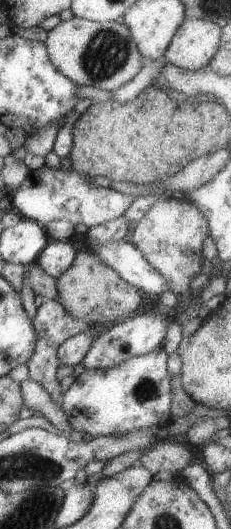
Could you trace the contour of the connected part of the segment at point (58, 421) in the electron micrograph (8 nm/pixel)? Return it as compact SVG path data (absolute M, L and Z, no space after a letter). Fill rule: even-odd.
M28 378L20 383L20 388L24 408L32 412L40 412L59 432L61 431L64 435L69 433L71 428L64 411L60 405L52 401L40 383Z

